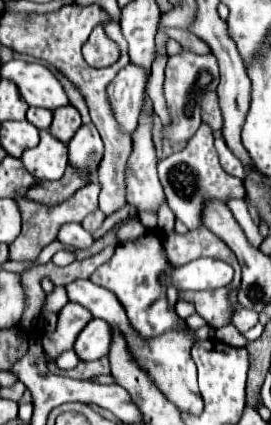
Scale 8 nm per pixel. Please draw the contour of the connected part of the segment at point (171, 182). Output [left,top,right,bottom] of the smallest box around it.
[158,125,244,229]

